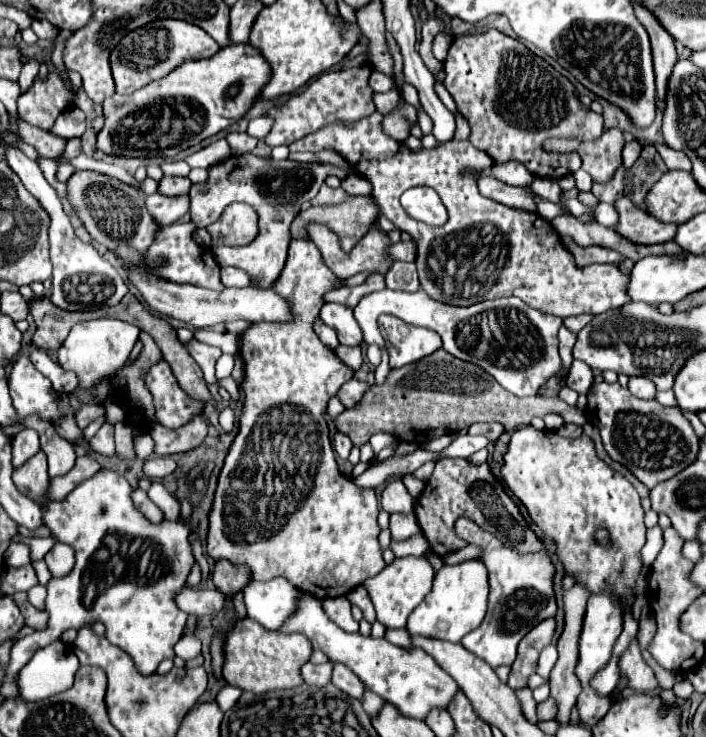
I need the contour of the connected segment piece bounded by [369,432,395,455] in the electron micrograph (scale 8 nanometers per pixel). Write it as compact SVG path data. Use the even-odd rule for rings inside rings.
M380 432L373 435L369 442L375 455L377 455L383 448L393 443L394 439L395 436L391 436L390 434Z

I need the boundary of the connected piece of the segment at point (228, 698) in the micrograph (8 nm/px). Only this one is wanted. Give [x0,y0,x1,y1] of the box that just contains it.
[215,684,241,712]

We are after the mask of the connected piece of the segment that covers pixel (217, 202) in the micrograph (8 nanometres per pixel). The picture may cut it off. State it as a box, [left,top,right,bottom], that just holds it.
[189,154,345,288]

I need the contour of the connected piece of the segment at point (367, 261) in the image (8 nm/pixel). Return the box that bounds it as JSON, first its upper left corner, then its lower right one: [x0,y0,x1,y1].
[307,224,391,278]

